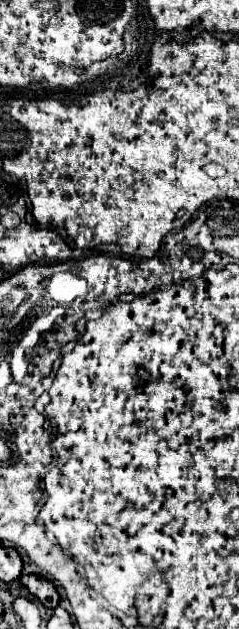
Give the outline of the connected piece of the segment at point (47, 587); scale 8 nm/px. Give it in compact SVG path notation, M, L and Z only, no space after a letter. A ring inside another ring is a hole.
M21 575L21 583L29 589L31 595L35 595L47 609L55 609L61 599L59 599L59 593L55 589L53 583L37 577L37 575Z

